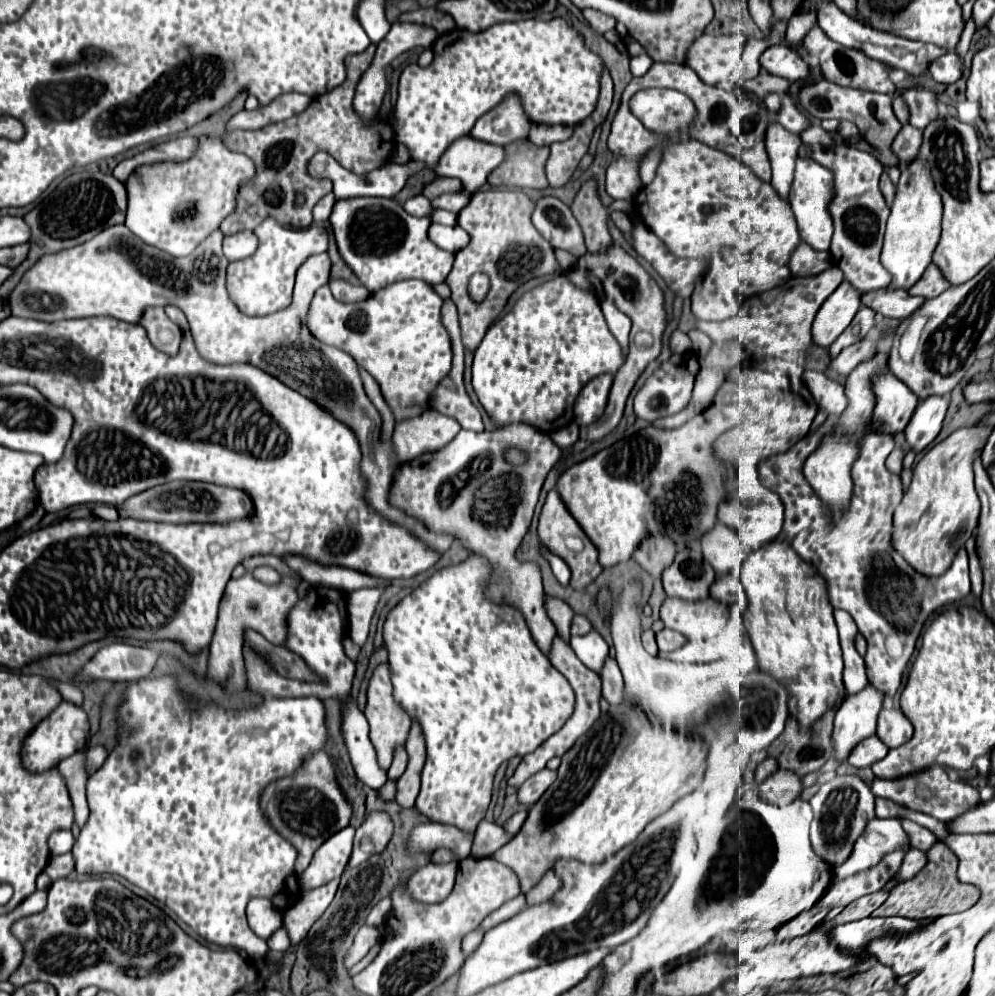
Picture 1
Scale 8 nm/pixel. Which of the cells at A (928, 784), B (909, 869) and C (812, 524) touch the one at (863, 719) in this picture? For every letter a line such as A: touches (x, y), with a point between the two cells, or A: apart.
A: apart
B: apart
C: touches (878, 689)

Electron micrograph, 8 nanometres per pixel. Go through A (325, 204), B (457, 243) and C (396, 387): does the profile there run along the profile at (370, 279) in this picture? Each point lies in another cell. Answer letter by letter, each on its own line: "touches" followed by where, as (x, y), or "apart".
A: touches (331, 211)
B: touches (436, 244)
C: touches (402, 280)

